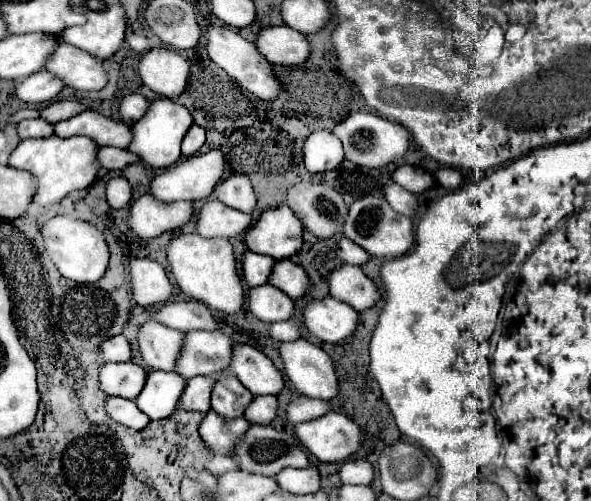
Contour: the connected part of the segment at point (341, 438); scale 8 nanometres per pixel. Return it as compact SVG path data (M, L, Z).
M330 411L314 421L298 423L296 435L312 455L324 463L342 463L362 449L364 433L354 419Z

